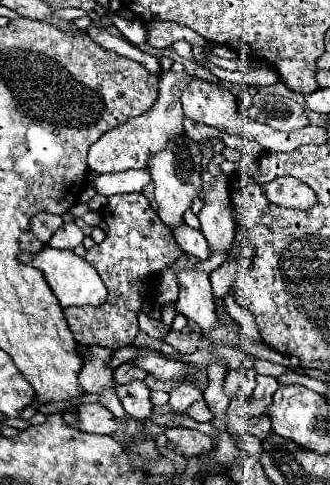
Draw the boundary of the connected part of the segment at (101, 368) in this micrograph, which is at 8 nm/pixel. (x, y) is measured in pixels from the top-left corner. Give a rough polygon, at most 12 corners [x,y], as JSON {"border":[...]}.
{"border":[[85,347],[79,375],[85,393],[113,387],[111,349]]}

